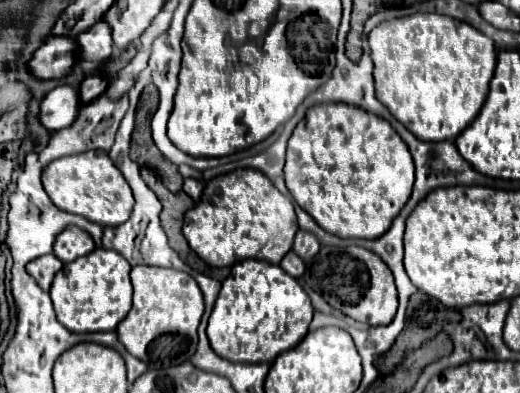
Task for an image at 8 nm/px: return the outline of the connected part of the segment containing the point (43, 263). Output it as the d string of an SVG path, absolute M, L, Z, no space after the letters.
M48 254L48 256L40 256L36 260L32 260L26 270L28 274L38 282L38 286L42 290L50 290L50 284L52 284L52 278L54 274L62 268L62 262L54 256L54 254Z

